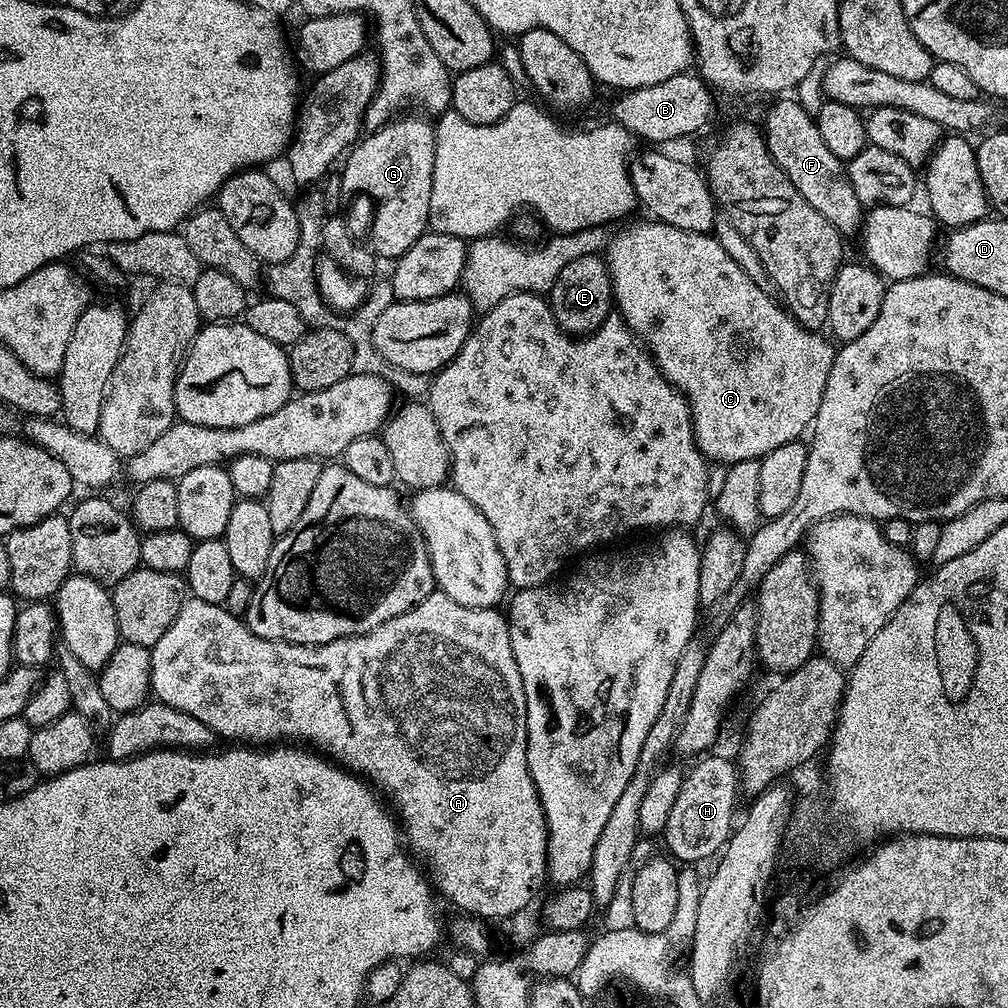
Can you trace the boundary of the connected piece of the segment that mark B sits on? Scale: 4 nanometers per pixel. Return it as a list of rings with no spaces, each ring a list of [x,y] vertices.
[[[688,72],[666,78],[666,82],[634,88],[617,96],[620,97],[612,104],[611,119],[625,126],[641,141],[649,140],[652,146],[664,146],[667,140],[680,140],[706,127],[717,100],[705,80]]]

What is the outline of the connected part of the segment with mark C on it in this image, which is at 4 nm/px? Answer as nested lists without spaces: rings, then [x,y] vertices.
[[[655,218],[647,219],[641,224],[630,225],[625,232],[620,232],[617,236],[615,233],[609,239],[606,263],[612,279],[614,308],[628,323],[628,329],[635,334],[636,339],[647,348],[658,370],[688,399],[688,408],[692,412],[692,429],[700,453],[709,462],[727,466],[743,460],[760,460],[766,454],[778,450],[778,446],[786,446],[786,442],[791,440],[800,440],[803,432],[805,435],[811,429],[818,414],[818,406],[822,406],[822,390],[826,390],[826,378],[830,378],[830,366],[834,366],[836,357],[833,341],[819,331],[802,327],[779,303],[776,305],[771,300],[773,297],[769,293],[754,286],[754,282],[746,278],[746,270],[742,270],[742,266],[738,266],[738,262],[734,262],[734,258],[726,254],[726,250],[722,250],[715,235],[678,230],[678,226],[664,224]]]

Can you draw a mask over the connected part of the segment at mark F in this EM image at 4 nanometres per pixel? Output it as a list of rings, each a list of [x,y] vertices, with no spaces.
[[[792,98],[777,99],[780,101],[764,116],[762,131],[768,152],[779,168],[784,171],[786,178],[794,182],[798,194],[802,194],[802,198],[806,198],[806,202],[810,202],[810,206],[814,206],[814,210],[818,210],[818,214],[826,218],[826,222],[833,224],[840,231],[841,237],[855,237],[862,223],[862,205],[858,202],[858,194],[854,194],[854,186],[850,186],[845,161],[834,158],[834,153],[826,147],[822,134],[818,134],[815,115],[811,111],[808,113],[798,101],[788,99]]]

